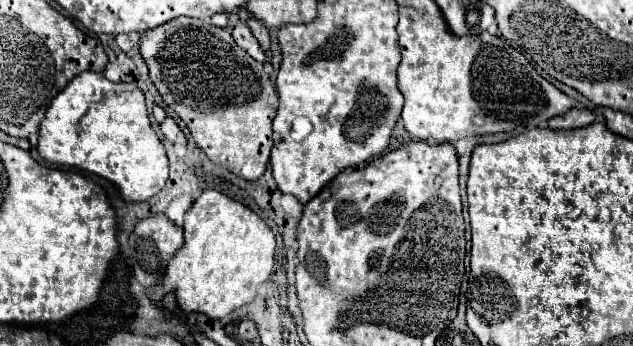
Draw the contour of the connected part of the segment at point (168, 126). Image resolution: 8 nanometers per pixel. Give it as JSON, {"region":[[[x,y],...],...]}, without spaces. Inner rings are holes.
{"region":[[[165,117],[165,121],[161,123],[161,131],[163,135],[171,141],[171,143],[185,143],[185,133],[181,131],[181,127],[177,125],[177,121],[173,121],[171,117]]]}

